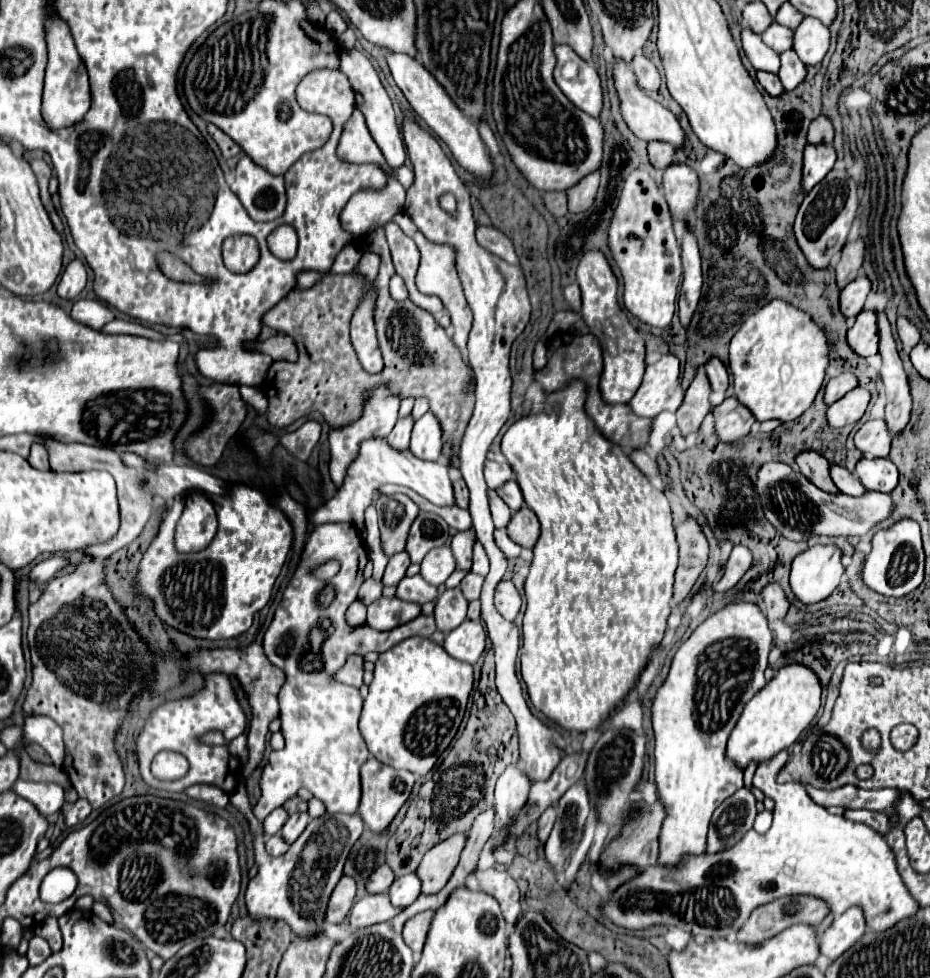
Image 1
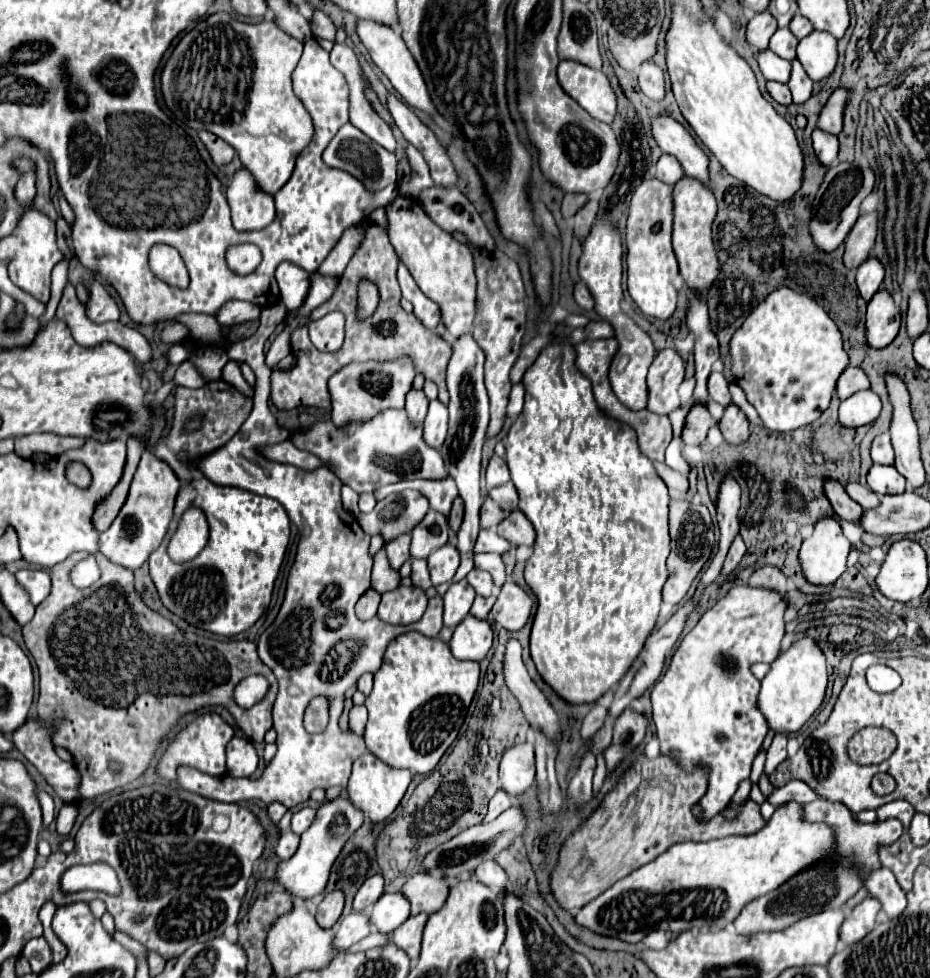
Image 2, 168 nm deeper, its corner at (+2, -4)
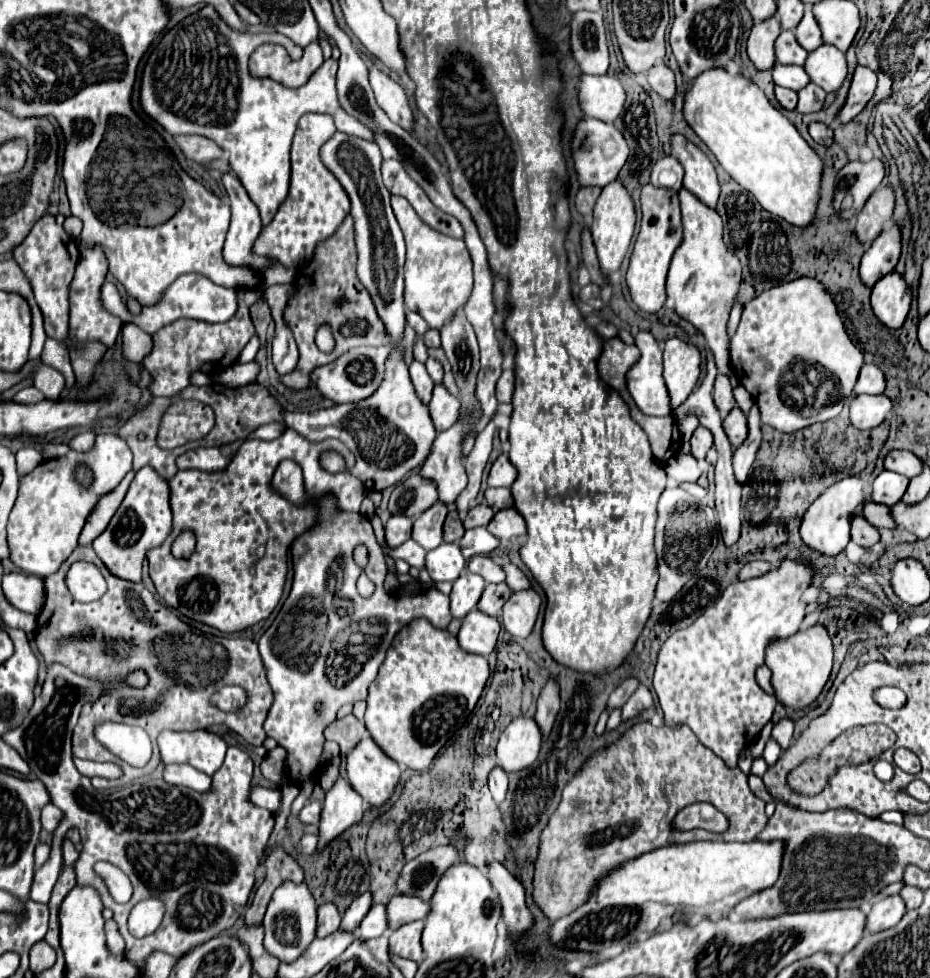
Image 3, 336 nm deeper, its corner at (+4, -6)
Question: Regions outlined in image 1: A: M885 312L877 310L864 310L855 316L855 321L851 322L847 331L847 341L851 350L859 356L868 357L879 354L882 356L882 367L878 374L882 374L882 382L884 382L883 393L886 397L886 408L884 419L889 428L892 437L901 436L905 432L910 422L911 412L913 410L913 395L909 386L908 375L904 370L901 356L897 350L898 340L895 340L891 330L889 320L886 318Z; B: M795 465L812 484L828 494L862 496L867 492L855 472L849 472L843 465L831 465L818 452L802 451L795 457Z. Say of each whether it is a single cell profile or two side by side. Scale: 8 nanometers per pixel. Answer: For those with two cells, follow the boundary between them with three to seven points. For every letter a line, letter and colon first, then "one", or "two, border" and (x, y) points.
A: two, border (877, 311), (876, 323), (879, 351)
B: two, border (830, 464), (829, 476), (841, 492)

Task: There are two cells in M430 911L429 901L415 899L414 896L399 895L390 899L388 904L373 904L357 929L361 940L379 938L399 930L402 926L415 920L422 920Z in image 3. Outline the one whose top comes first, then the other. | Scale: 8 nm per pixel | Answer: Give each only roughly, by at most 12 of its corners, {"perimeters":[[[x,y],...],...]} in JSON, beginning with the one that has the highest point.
{"perimeters":[[[397,893],[385,905],[388,932],[425,919],[429,901]],[[373,904],[357,929],[361,940],[388,934],[385,904]]]}

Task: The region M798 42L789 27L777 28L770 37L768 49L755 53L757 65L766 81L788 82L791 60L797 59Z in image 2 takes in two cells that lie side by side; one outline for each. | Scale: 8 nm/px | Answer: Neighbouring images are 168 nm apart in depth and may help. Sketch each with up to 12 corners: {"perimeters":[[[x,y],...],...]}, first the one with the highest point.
{"perimeters":[[[789,27],[777,28],[768,49],[780,58],[797,59],[798,38]],[[772,50],[755,53],[766,81],[787,83],[791,61]]]}

